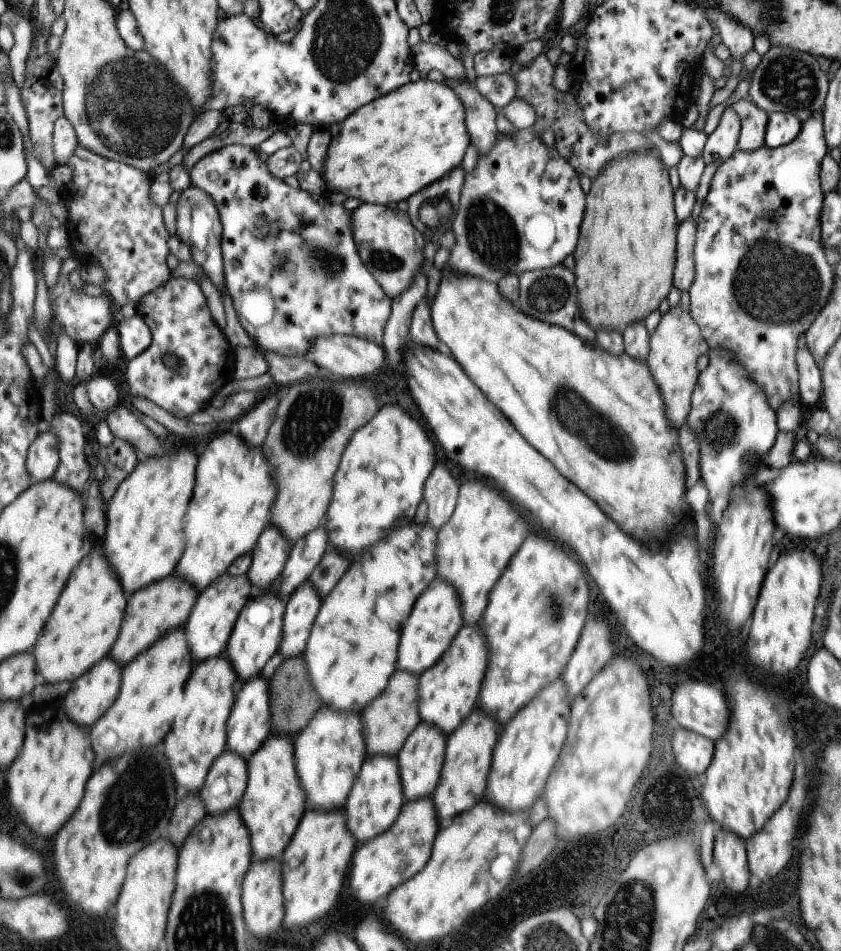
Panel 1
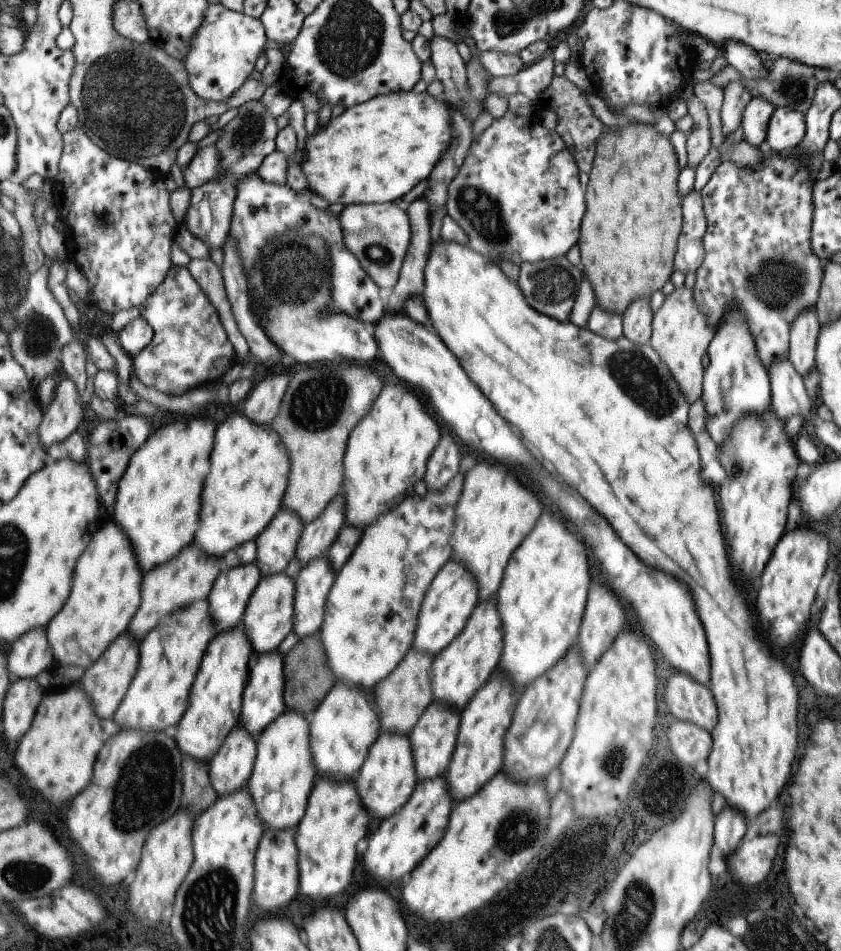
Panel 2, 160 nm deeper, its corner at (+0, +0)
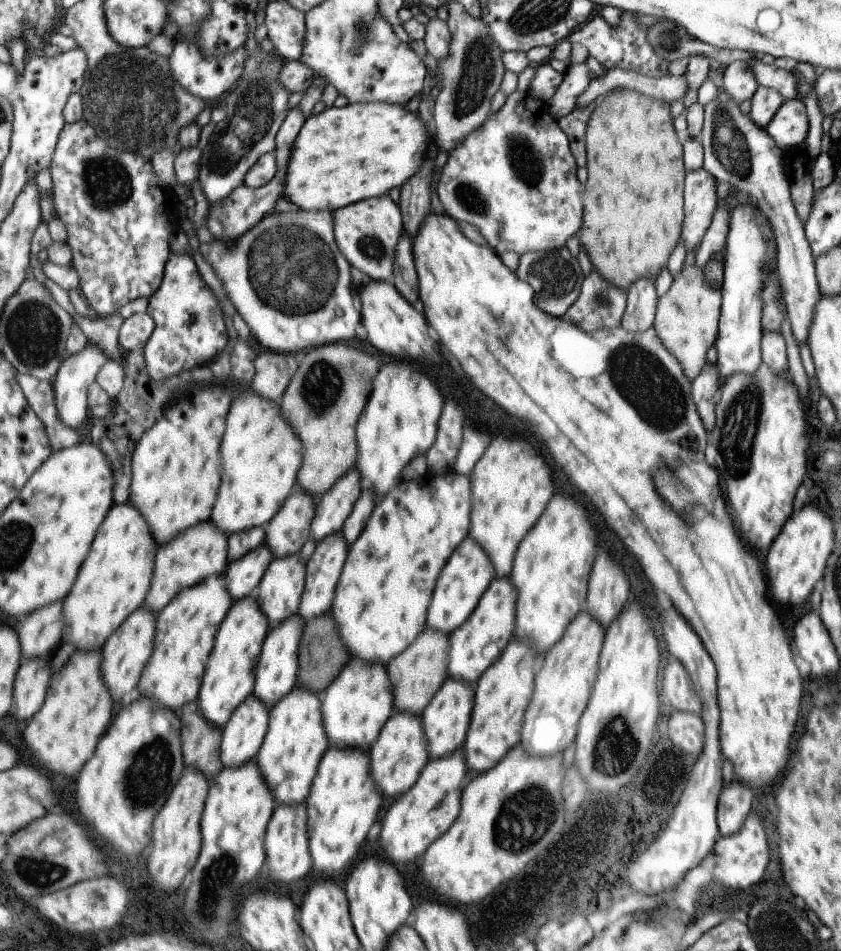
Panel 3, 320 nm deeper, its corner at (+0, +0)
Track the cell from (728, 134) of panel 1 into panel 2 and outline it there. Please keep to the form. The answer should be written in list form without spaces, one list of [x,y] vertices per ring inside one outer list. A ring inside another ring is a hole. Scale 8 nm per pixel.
[[[741,79],[734,80],[722,88],[722,103],[720,106],[722,132],[729,134],[739,126],[743,109],[747,106],[751,97]]]

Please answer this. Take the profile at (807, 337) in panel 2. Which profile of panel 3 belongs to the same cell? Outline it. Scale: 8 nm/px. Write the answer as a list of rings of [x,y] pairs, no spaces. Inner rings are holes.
[[[719,87],[715,98],[704,108],[703,124],[698,142],[702,147],[702,168],[716,182],[731,184],[747,194],[752,205],[767,218],[775,242],[775,273],[781,288],[785,316],[791,336],[797,344],[807,345],[809,324],[813,320],[815,304],[820,298],[816,284],[814,257],[807,245],[803,225],[791,202],[784,170],[784,153],[775,146],[765,130],[753,126],[748,114],[741,114],[739,106]]]

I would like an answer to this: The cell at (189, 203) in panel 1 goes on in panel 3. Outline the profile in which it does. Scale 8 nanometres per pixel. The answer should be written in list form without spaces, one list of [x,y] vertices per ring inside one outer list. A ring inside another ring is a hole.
[[[253,32],[246,44],[249,58],[245,72],[239,78],[237,87],[223,99],[227,102],[227,118],[216,125],[210,141],[203,149],[199,181],[203,195],[210,206],[229,198],[239,186],[245,184],[247,172],[259,162],[259,158],[276,151],[276,137],[290,112],[291,94],[279,82],[285,60],[277,53],[265,52],[255,40]]]

